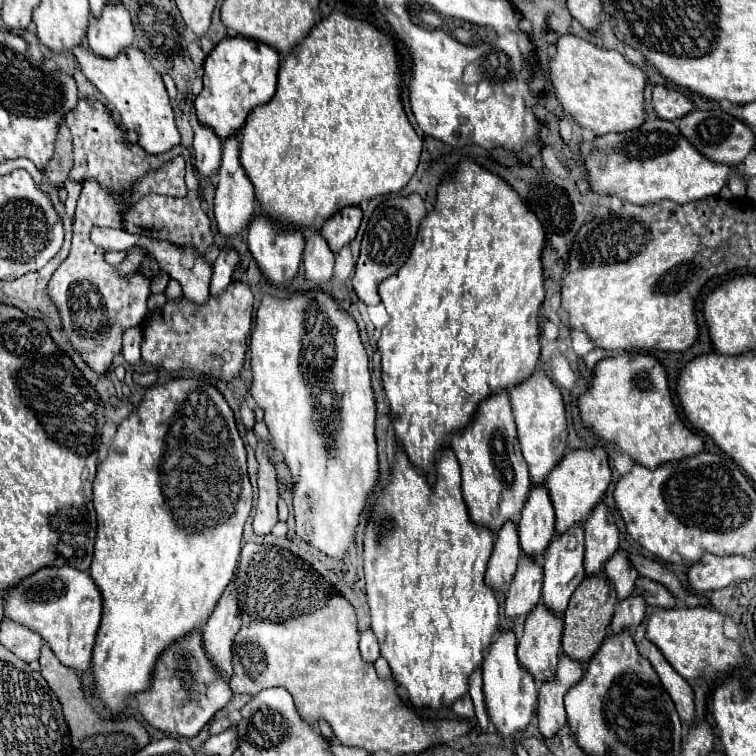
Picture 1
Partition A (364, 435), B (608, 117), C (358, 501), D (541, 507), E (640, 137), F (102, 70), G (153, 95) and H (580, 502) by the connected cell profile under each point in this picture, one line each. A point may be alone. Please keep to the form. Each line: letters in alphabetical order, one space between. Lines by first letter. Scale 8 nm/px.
A C
B
D
E
F G
H

